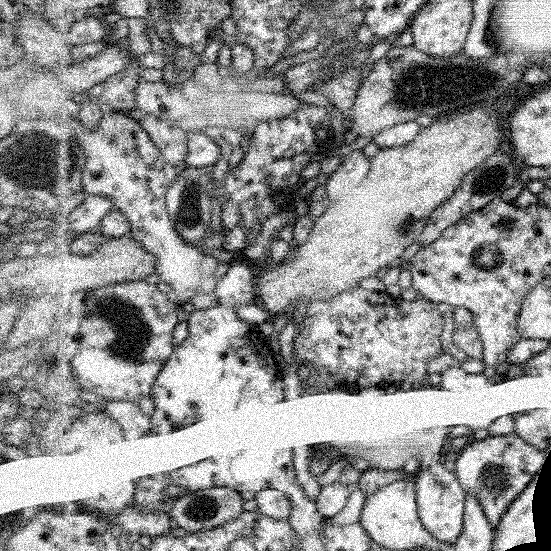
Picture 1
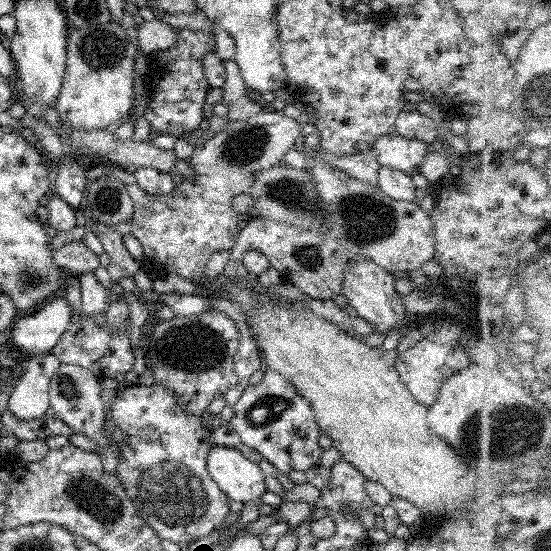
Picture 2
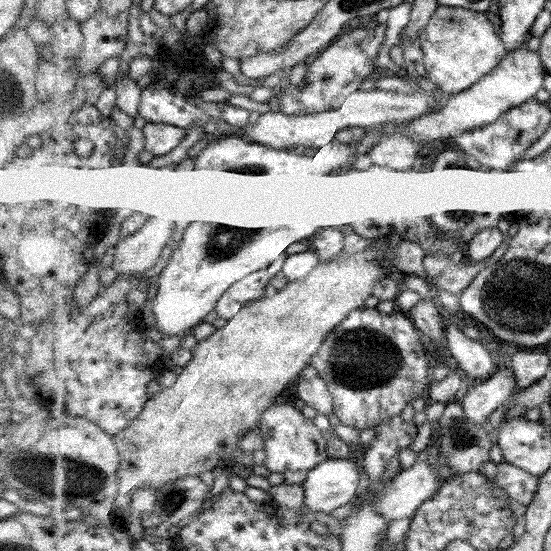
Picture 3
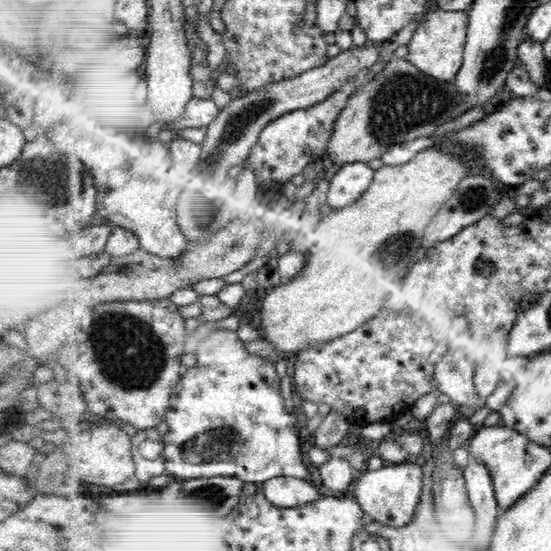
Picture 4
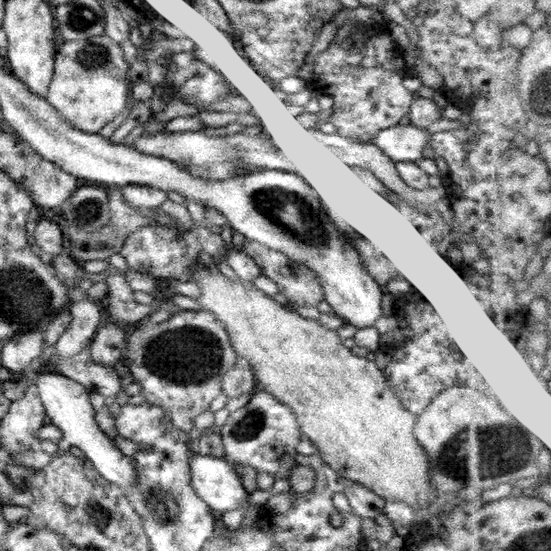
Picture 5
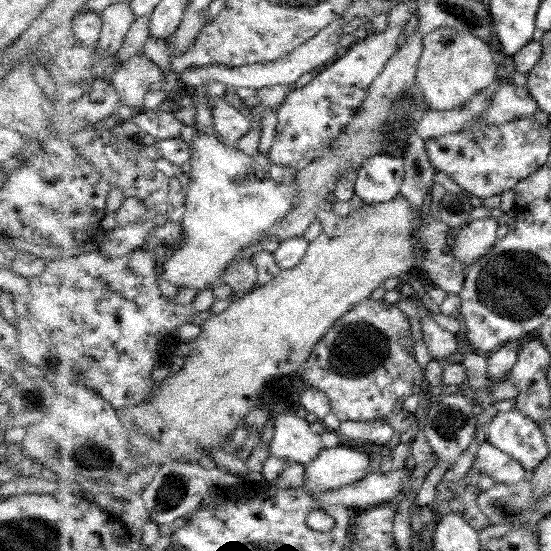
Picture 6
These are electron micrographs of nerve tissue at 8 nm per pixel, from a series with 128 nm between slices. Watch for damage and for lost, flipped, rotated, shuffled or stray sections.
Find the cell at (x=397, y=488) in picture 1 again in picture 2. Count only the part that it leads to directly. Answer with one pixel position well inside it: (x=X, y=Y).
(x=239, y=479)

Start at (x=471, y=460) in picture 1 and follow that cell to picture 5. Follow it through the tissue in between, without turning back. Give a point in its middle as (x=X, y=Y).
(x=16, y=433)

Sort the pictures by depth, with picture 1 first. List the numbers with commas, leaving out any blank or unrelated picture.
1, 4, 6, 3, 5, 2

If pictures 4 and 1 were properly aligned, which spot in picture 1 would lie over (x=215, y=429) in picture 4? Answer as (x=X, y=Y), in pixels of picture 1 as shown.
(x=204, y=406)

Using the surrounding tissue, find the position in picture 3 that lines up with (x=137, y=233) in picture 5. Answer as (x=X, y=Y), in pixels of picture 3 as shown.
(x=405, y=232)

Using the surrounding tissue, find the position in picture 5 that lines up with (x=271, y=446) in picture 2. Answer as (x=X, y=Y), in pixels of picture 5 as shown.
(x=259, y=456)

